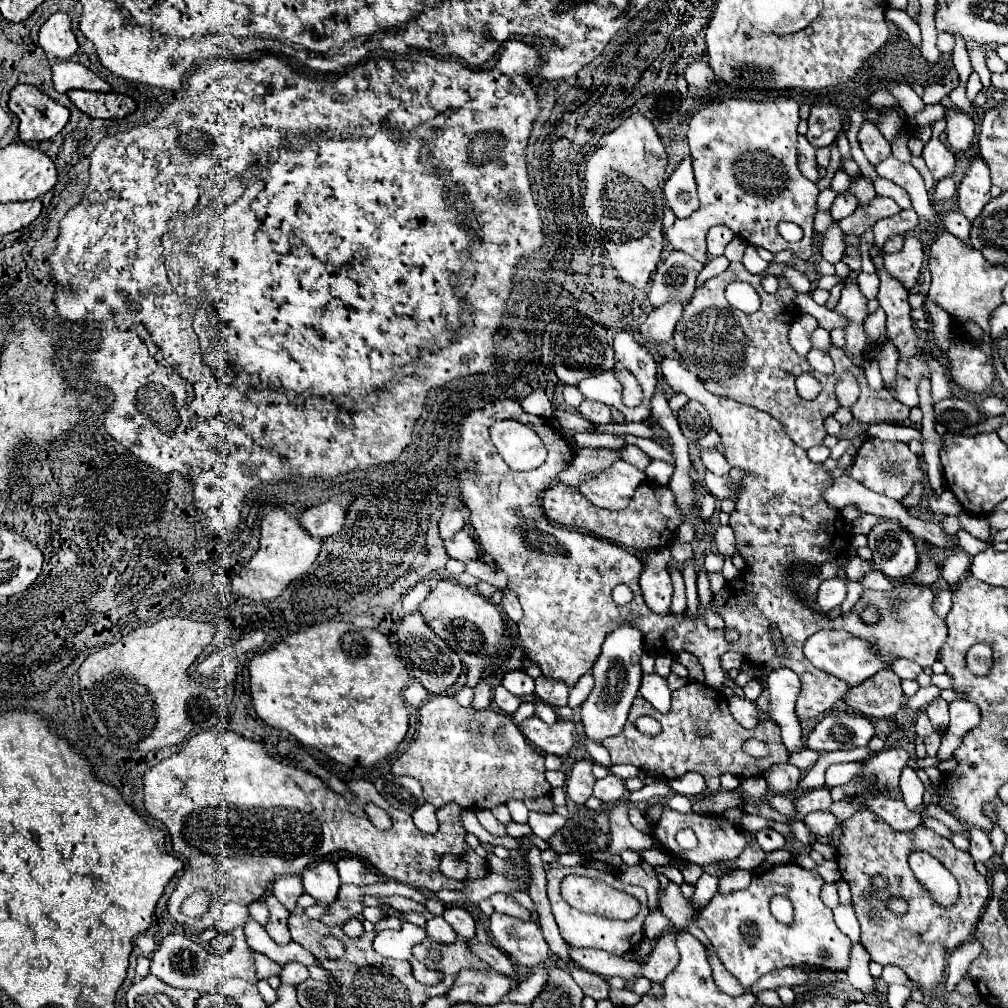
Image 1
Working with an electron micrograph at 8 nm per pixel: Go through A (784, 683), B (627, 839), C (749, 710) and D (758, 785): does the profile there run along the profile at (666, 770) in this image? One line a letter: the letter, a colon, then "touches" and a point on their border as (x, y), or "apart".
A: touches (780, 734)
B: apart
C: touches (737, 720)
D: touches (751, 776)

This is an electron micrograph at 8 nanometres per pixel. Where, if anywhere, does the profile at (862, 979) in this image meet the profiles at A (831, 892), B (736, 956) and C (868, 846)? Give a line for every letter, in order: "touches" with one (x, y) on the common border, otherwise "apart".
A: apart
B: touches (850, 958)
C: touches (866, 950)

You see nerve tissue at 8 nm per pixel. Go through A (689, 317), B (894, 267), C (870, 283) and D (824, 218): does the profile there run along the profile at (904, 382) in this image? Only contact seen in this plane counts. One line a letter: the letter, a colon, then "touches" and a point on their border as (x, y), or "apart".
A: touches (899, 400)
B: apart
C: apart
D: apart

